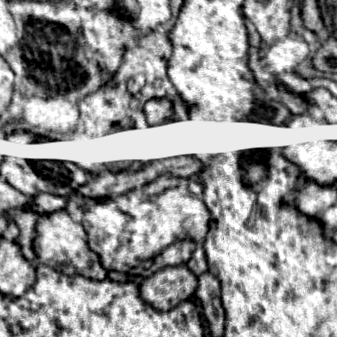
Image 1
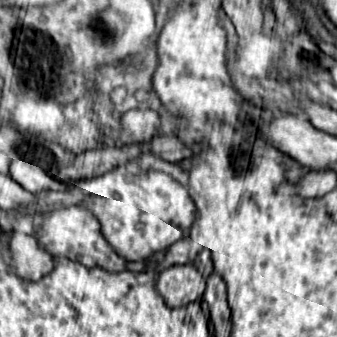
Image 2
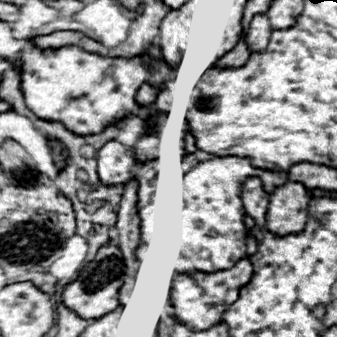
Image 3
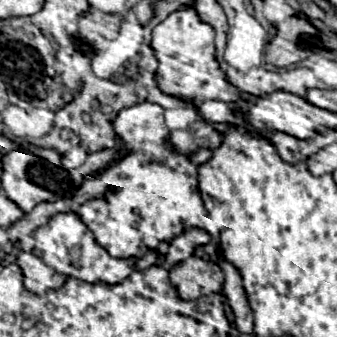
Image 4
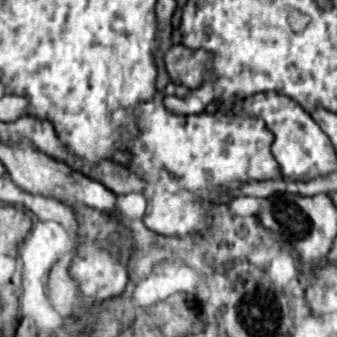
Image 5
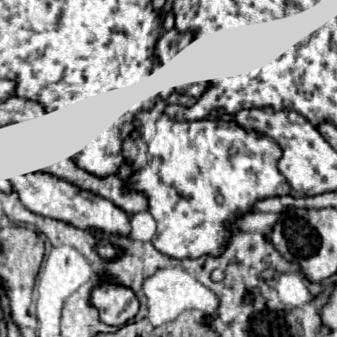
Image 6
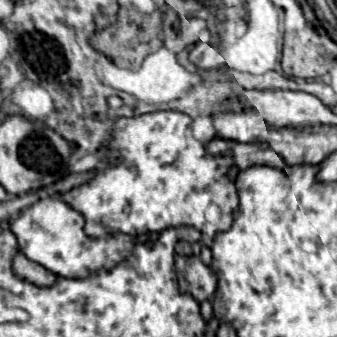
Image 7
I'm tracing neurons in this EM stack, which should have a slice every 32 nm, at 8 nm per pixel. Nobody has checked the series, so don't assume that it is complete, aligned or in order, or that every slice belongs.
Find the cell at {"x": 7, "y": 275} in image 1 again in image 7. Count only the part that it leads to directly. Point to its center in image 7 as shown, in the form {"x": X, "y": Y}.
{"x": 24, "y": 267}

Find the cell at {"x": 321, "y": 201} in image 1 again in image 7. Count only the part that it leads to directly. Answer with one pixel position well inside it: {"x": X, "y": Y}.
{"x": 336, "y": 166}

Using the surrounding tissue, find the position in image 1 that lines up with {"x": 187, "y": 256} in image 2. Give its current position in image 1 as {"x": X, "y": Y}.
{"x": 179, "y": 256}

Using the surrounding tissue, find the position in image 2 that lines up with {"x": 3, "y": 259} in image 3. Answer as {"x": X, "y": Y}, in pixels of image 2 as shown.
{"x": 8, "y": 41}

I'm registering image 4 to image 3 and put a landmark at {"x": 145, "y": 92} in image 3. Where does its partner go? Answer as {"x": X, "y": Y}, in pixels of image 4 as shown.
{"x": 217, "y": 109}

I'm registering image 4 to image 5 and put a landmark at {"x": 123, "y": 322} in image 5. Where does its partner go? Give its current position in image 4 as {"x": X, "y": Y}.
{"x": 141, "y": 5}

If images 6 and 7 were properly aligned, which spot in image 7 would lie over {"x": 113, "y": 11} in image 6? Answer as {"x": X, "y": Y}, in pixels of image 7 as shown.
{"x": 275, "y": 311}

